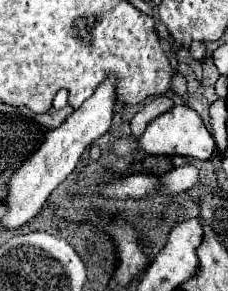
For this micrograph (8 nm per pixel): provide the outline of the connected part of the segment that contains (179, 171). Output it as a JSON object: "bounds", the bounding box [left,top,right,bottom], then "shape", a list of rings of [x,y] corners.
{"bounds":[162,165,200,195],"shape":[[[184,165],[184,167],[176,167],[170,173],[162,175],[162,185],[166,187],[166,195],[178,195],[182,191],[188,191],[190,187],[194,187],[200,179],[200,171],[192,165]]]}

